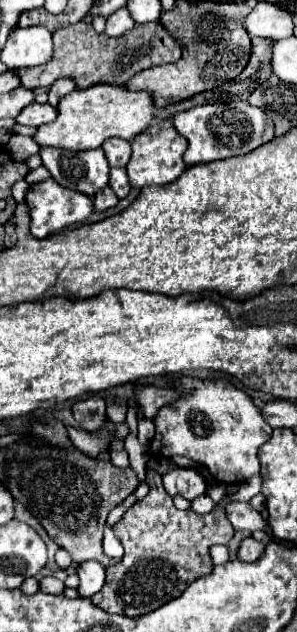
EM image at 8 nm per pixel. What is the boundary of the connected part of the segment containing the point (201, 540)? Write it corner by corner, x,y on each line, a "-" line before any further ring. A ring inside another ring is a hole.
147,468
147,484
149,484
147,498
133,505
113,528
115,536
125,548
125,554
119,564
105,568
107,578
103,588
91,596
91,602
109,614
143,616
147,612
153,612
155,608
161,608
169,600
181,596
193,580
211,572
213,562
209,558
209,548
213,544
227,544
235,532
233,526
229,524
229,518
225,516
223,506
215,506
209,514
197,514
193,510
187,510
187,512
177,510
173,504
173,498
165,492
161,484
161,474
155,472
153,468

